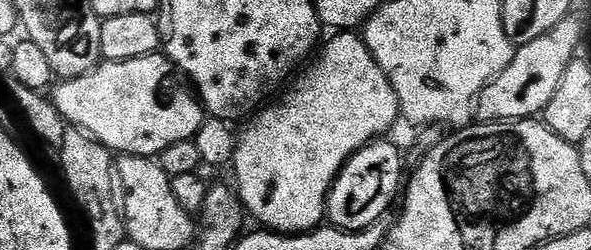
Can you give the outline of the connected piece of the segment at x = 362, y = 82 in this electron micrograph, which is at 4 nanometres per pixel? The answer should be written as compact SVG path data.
M339 32L334 36L327 47L324 45L318 51L319 59L317 54L290 83L291 91L280 102L264 105L237 138L233 171L239 200L244 211L263 225L260 227L277 234L305 234L320 229L327 212L327 193L343 166L362 146L382 139L386 135L383 133L401 118L397 92L393 92L393 84L369 52L367 43L355 32Z

